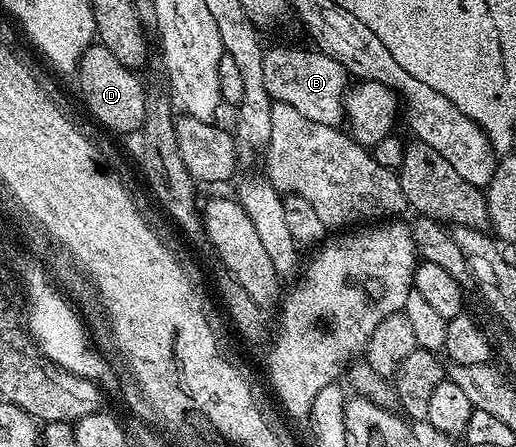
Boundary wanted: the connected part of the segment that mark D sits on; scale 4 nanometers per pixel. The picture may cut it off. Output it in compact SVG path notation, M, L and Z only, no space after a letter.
M93 44L81 56L77 79L79 90L83 93L86 113L108 131L116 130L119 134L131 134L142 131L143 121L147 119L147 90L139 83L134 69L123 66L109 48Z

